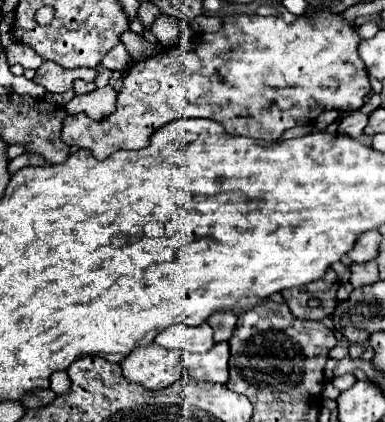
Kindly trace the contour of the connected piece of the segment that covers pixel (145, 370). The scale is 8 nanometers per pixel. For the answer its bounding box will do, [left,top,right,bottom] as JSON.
[121,344,185,390]

